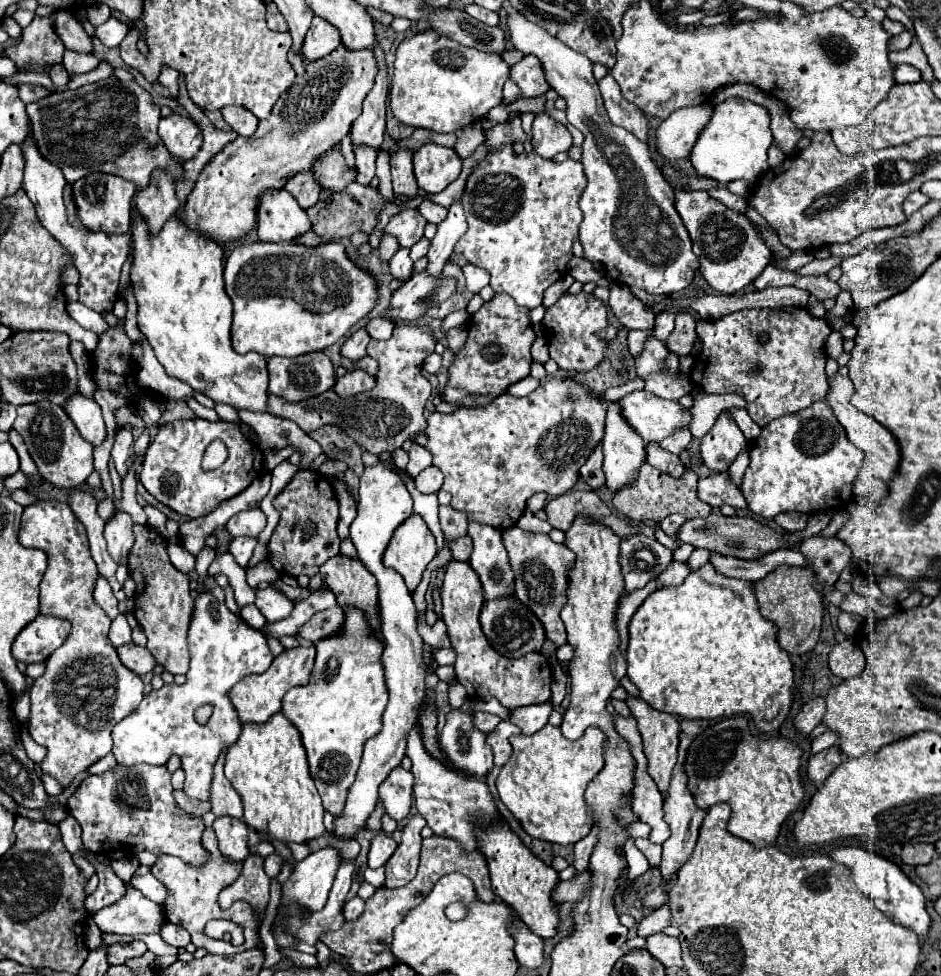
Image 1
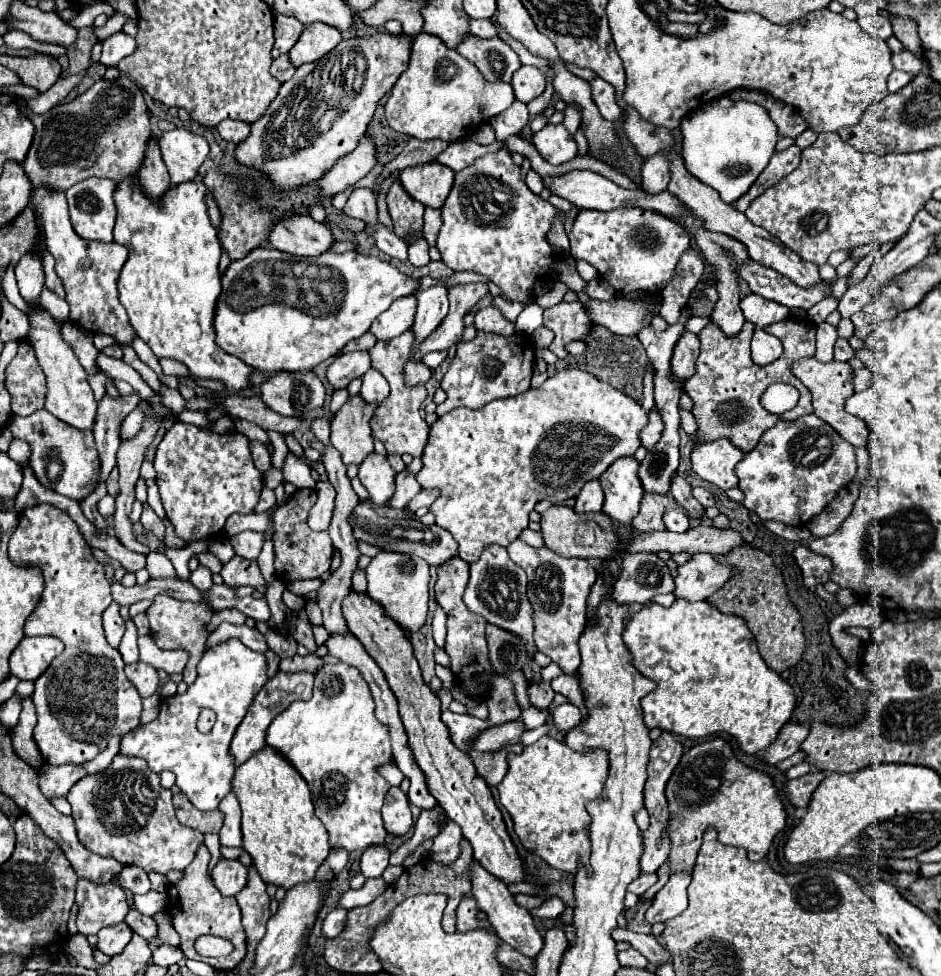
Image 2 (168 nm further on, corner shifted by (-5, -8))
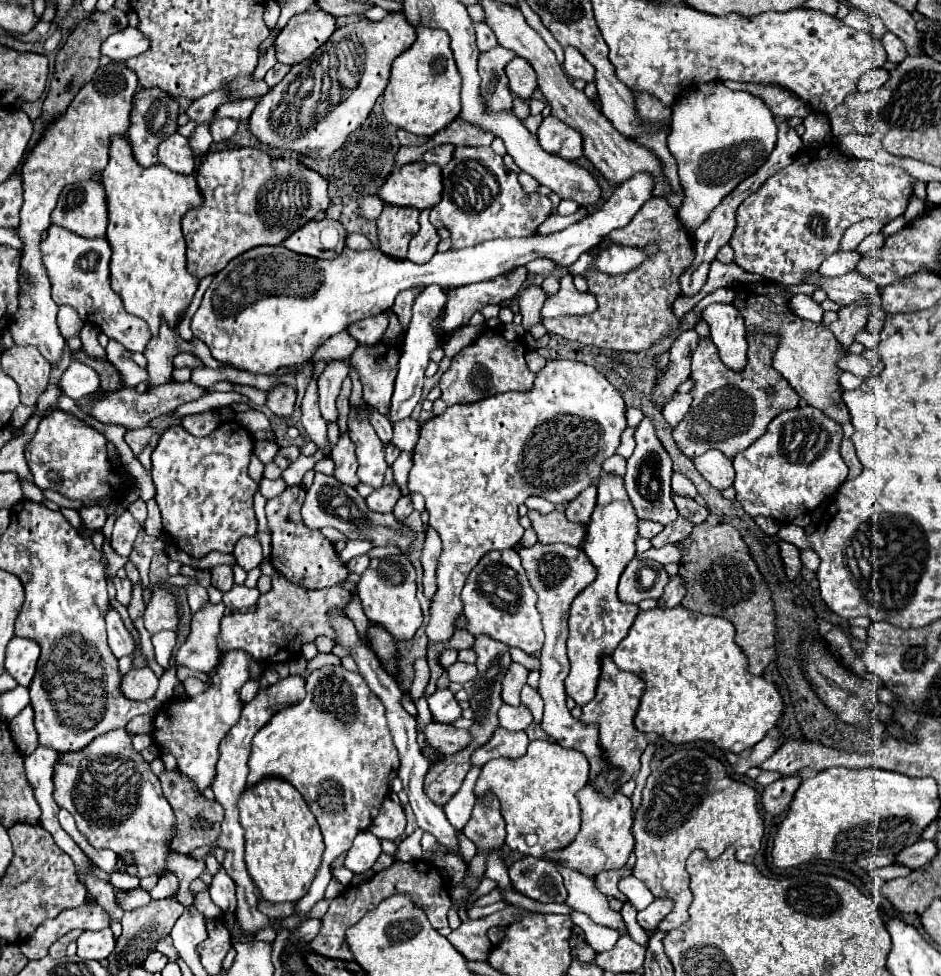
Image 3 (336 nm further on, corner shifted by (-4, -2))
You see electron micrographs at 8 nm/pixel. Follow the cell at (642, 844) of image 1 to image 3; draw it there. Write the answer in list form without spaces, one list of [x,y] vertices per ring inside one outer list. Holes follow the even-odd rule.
[[[625,877],[625,879],[621,879],[619,881],[619,891],[627,897],[627,901],[633,903],[633,907],[637,911],[645,909],[655,899],[653,893],[645,887],[645,883],[639,881],[637,877]]]

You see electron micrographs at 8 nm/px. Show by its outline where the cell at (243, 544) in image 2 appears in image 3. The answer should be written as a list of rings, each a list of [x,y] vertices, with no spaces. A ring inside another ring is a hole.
[[[255,535],[241,537],[241,541],[237,541],[237,545],[235,545],[233,555],[237,559],[237,565],[241,565],[245,571],[251,571],[253,567],[259,567],[259,563],[263,561],[261,543]]]

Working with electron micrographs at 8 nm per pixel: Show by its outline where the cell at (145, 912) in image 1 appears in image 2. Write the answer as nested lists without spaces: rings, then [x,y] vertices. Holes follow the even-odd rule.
[[[118,923],[118,925],[98,931],[96,949],[102,951],[104,955],[112,957],[112,955],[118,955],[128,945],[130,939],[132,939],[132,929],[126,923]]]

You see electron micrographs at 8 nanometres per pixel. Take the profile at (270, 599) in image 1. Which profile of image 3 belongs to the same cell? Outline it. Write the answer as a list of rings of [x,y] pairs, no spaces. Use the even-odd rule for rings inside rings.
[[[233,585],[227,593],[223,593],[223,603],[229,609],[255,609],[259,599],[259,589],[249,589],[245,585]]]

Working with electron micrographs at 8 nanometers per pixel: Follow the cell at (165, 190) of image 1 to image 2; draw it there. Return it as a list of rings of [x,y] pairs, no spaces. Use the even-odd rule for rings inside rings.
[[[152,135],[148,141],[148,147],[144,151],[144,163],[136,177],[152,199],[160,199],[160,195],[164,195],[170,189],[170,175],[162,161],[156,135]]]

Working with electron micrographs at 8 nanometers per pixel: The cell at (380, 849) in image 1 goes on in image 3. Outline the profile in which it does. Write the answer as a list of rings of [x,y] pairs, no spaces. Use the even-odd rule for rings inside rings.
[[[363,831],[359,833],[359,837],[355,837],[353,847],[347,851],[345,867],[351,869],[353,873],[363,873],[375,865],[379,855],[381,855],[381,841],[373,833]]]

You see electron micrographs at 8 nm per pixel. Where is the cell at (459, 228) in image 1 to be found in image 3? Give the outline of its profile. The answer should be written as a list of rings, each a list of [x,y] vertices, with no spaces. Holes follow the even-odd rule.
[[[427,285],[415,297],[411,323],[409,323],[409,329],[405,331],[405,335],[403,335],[399,373],[397,373],[397,379],[395,379],[395,393],[393,393],[393,399],[391,399],[389,421],[393,421],[393,423],[409,417],[411,411],[415,409],[415,405],[421,399],[421,387],[423,387],[423,379],[425,379],[425,369],[427,369],[427,365],[431,361],[431,353],[439,347],[439,337],[437,337],[433,325],[439,319],[445,303],[447,303],[447,295],[443,293],[443,287],[439,287],[439,285]]]

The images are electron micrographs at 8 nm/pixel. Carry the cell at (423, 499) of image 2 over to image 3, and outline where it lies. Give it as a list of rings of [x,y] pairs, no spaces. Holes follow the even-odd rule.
[[[403,495],[403,497],[397,501],[393,515],[397,517],[397,521],[403,521],[403,517],[411,515],[411,511],[413,511],[413,501],[411,501],[409,495]]]

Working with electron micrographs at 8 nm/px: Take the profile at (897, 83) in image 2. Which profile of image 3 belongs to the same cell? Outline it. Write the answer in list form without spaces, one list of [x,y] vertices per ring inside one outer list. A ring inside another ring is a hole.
[[[871,69],[871,73],[865,73],[863,79],[859,81],[859,91],[873,91],[883,87],[889,81],[889,71],[887,69]]]

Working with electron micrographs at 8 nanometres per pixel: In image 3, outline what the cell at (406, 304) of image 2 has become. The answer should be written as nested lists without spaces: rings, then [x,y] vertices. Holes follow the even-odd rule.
[[[387,309],[385,313],[379,313],[379,317],[369,317],[367,321],[357,321],[351,325],[349,333],[363,345],[375,345],[381,341],[383,333],[387,331],[387,321],[393,315],[393,309]]]

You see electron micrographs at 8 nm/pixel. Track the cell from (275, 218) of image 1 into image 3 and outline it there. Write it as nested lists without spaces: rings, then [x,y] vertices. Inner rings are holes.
[[[323,219],[323,221],[309,221],[295,233],[291,233],[283,245],[295,253],[311,255],[317,259],[331,259],[337,257],[345,247],[347,231],[339,221]]]

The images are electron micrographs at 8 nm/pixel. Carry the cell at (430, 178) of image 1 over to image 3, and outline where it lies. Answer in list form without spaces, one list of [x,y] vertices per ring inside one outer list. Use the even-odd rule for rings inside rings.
[[[417,161],[395,169],[379,189],[379,197],[383,197],[385,203],[399,207],[429,209],[441,201],[441,189],[441,167]]]

